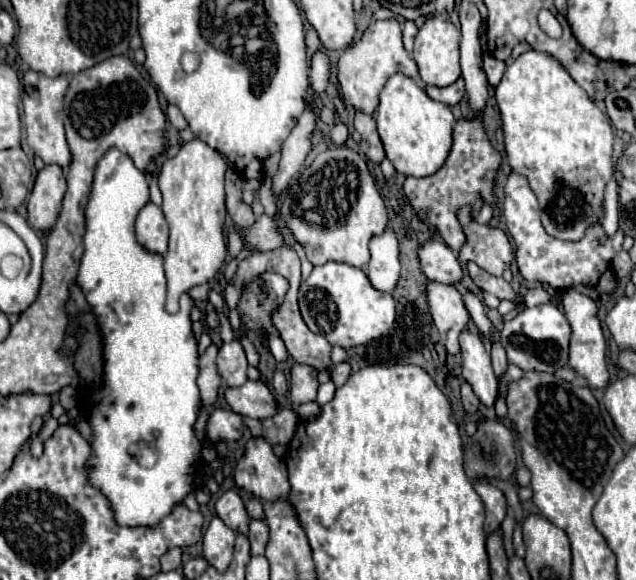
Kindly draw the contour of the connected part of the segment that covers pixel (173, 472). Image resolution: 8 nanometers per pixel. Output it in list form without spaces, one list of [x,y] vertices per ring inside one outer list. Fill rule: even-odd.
[[[112,148],[104,154],[104,158],[98,162],[96,166],[96,174],[94,174],[94,184],[92,184],[92,196],[90,202],[86,206],[86,234],[84,234],[84,256],[80,262],[80,272],[78,272],[78,286],[82,288],[86,300],[92,304],[94,314],[100,322],[102,334],[104,334],[104,386],[98,394],[84,398],[82,402],[82,410],[84,416],[88,418],[88,422],[92,424],[92,430],[96,434],[94,442],[92,442],[92,460],[90,460],[90,484],[94,484],[96,488],[100,488],[112,504],[112,510],[116,514],[116,522],[120,526],[152,526],[156,524],[160,518],[164,518],[166,514],[170,514],[172,506],[176,502],[182,502],[182,498],[190,492],[192,480],[194,480],[194,472],[198,466],[198,454],[200,454],[200,442],[194,434],[194,420],[200,412],[200,394],[198,394],[198,386],[196,386],[196,376],[198,376],[198,346],[196,346],[196,338],[192,334],[192,322],[190,322],[190,310],[194,306],[194,302],[190,300],[188,294],[180,296],[180,310],[176,314],[168,314],[162,312],[164,304],[166,304],[166,278],[164,278],[164,270],[162,270],[162,256],[160,254],[150,254],[148,250],[144,250],[136,238],[134,238],[134,220],[136,214],[140,212],[140,208],[148,202],[148,180],[146,176],[132,164],[132,160],[122,154],[120,150]],[[146,452],[156,452],[154,462],[146,462]]]

